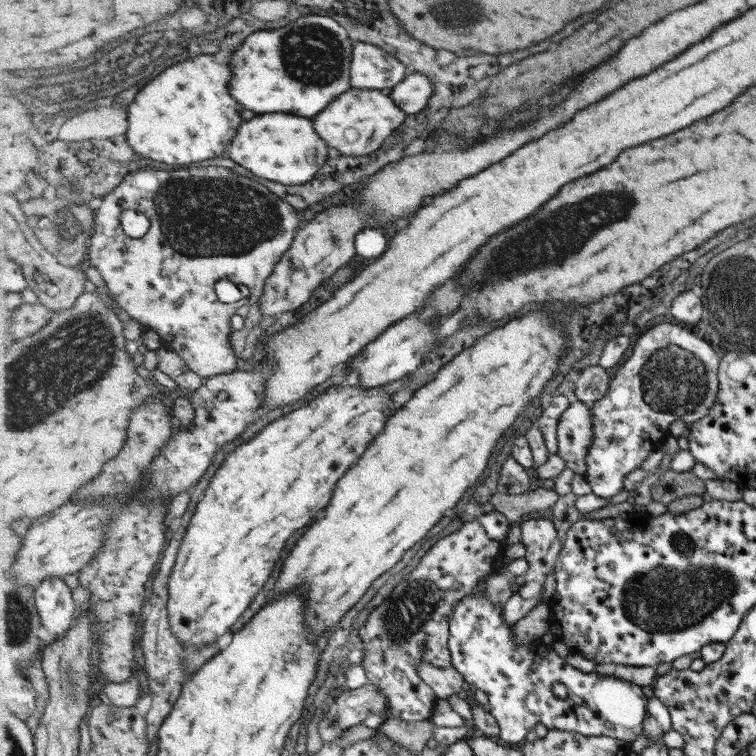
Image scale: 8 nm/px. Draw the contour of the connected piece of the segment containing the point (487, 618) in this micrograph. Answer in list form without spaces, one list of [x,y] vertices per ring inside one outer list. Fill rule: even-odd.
[[[474,591],[469,596],[461,599],[458,606],[455,607],[454,613],[449,616],[450,618],[450,641],[449,646],[452,651],[452,666],[455,667],[463,676],[467,682],[467,685],[471,689],[481,689],[484,690],[490,698],[488,707],[490,709],[490,714],[495,716],[500,728],[500,738],[507,743],[514,742],[525,742],[527,738],[527,732],[531,730],[536,730],[537,724],[542,722],[548,729],[559,729],[566,730],[569,732],[578,732],[579,734],[589,735],[590,737],[613,737],[621,740],[626,740],[627,742],[636,741],[640,734],[644,732],[645,721],[648,717],[648,704],[650,698],[647,698],[647,694],[643,692],[643,688],[639,687],[632,682],[626,681],[625,679],[615,678],[612,676],[602,675],[596,670],[590,673],[581,672],[567,664],[565,658],[557,655],[557,652],[553,650],[552,644],[543,643],[540,640],[536,640],[530,644],[518,644],[514,638],[515,626],[510,626],[508,622],[502,617],[503,604],[495,604],[486,594],[486,596],[481,596],[478,591]]]

